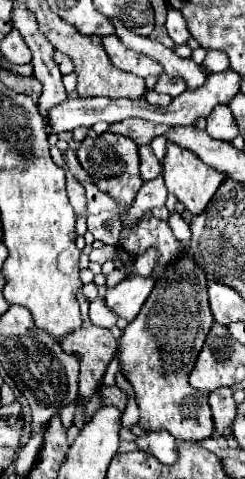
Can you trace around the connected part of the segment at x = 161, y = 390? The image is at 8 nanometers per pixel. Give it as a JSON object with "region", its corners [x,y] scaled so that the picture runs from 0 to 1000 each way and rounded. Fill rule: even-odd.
{"region":[[[747,520],[747,532],[731,541],[698,545],[682,557],[657,557],[657,574],[633,578],[657,582],[633,591],[616,616],[584,633],[567,658],[510,683],[486,716],[486,754],[494,754],[494,775],[527,791],[551,816],[551,833],[576,858],[567,891],[584,900],[649,900],[682,896],[706,904],[722,916],[747,921],[829,921],[869,912],[878,887],[869,887],[869,866],[861,850],[845,841],[845,825],[788,812],[763,800],[763,787],[796,762],[796,749],[837,716],[845,691],[869,674],[869,658],[853,645],[853,624],[845,624],[845,574],[837,566],[796,549],[796,541],[771,532],[763,520]]]}

